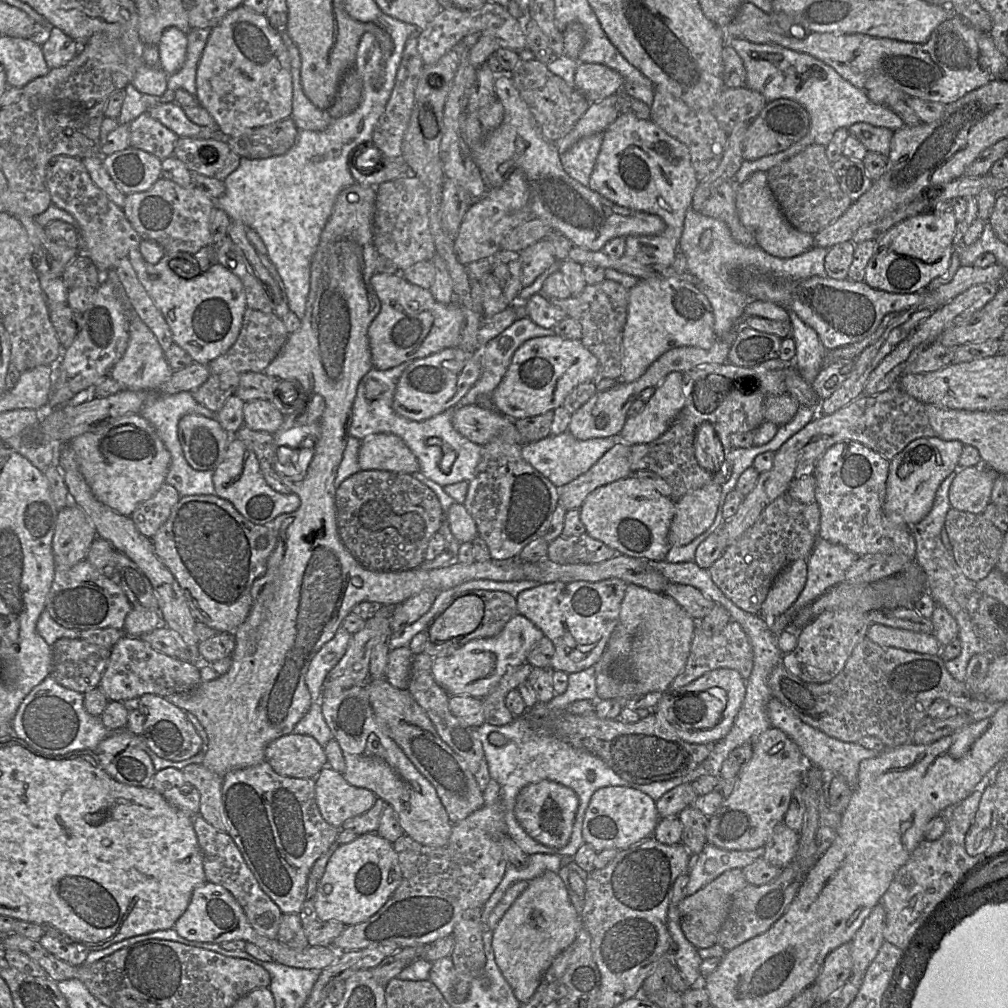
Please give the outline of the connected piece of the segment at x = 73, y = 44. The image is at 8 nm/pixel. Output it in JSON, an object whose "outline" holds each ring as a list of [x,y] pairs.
{"outline":[[[49,27],[48,38],[42,44],[44,59],[49,69],[59,68],[71,61],[82,45],[56,27]]]}

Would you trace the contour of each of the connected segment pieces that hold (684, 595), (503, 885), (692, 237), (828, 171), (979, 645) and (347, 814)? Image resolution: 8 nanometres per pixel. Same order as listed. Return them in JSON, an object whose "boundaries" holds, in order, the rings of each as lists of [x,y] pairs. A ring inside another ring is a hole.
{"boundaries":[[[[669,582],[663,593],[674,599],[696,621],[708,615],[716,605],[690,585]]],[[[538,853],[528,856],[528,863],[523,868],[508,866],[501,882],[481,908],[481,921],[484,926],[487,925],[491,912],[512,884],[518,881],[530,882],[546,871],[557,873],[564,861],[565,858],[558,854]]],[[[693,209],[686,213],[678,250],[687,258],[687,272],[698,279],[697,289],[706,296],[714,315],[714,332],[732,344],[735,340],[734,329],[743,317],[745,306],[752,300],[742,289],[742,277],[762,276],[766,279],[806,279],[813,276],[824,277],[824,260],[830,248],[813,247],[807,252],[791,257],[777,258],[765,252],[758,245],[746,247],[736,242],[728,226],[721,220],[708,217]],[[710,230],[711,247],[704,251],[700,248],[700,238],[704,231]]],[[[812,144],[767,172],[767,182],[784,217],[797,230],[816,234],[837,220],[852,204],[841,190],[826,156],[826,147]]],[[[953,472],[944,479],[937,489],[930,512],[920,522],[911,526],[910,531],[916,545],[915,561],[925,571],[927,577],[927,592],[929,592],[935,604],[945,607],[958,624],[958,638],[961,645],[960,654],[953,660],[944,661],[944,665],[952,677],[964,683],[970,658],[975,654],[991,656],[993,653],[986,650],[986,644],[976,635],[967,610],[969,595],[977,591],[975,582],[964,576],[953,556],[946,550],[941,541],[941,531],[944,528],[945,517],[951,509],[948,491],[955,475],[956,472]]],[[[326,765],[315,777],[315,798],[323,819],[330,825],[341,829],[343,823],[348,819],[367,812],[377,797],[368,789],[349,784],[342,773]]]]}

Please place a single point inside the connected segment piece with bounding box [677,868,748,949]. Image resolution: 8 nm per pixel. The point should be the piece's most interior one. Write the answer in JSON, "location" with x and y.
{"location":[702,914]}

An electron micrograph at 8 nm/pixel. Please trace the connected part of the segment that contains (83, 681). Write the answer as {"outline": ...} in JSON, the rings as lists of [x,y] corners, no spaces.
{"outline":[[[60,638],[52,645],[51,676],[65,688],[86,693],[97,687],[111,649],[81,638]]]}

